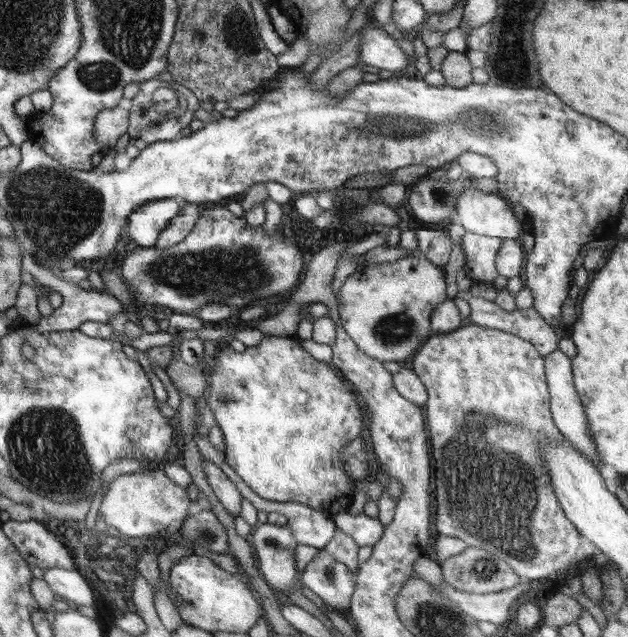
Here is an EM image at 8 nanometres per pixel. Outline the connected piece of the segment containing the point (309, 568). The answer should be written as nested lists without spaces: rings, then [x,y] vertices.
[[[320,549],[306,565],[301,582],[303,587],[318,594],[330,609],[339,612],[350,606],[354,577],[351,568],[336,560],[326,549]]]

